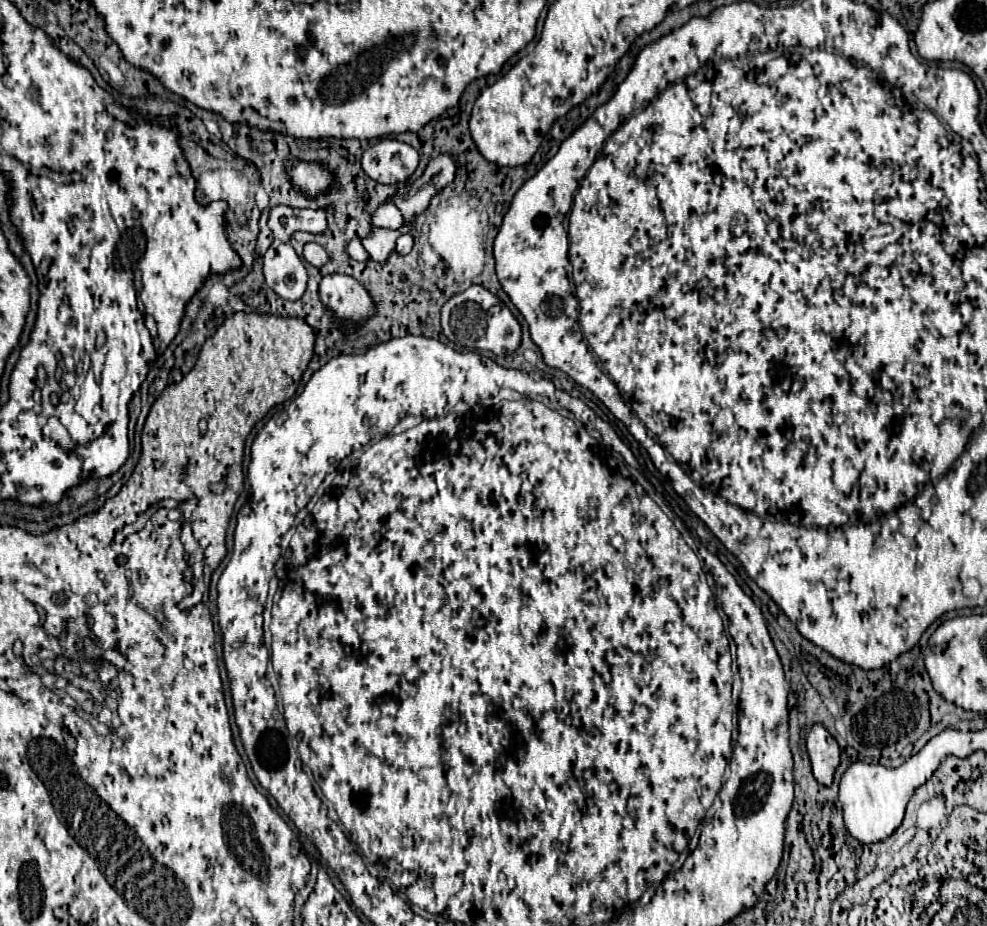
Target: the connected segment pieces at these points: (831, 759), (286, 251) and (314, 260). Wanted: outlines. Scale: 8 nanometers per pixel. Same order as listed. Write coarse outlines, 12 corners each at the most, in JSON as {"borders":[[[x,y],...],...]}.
{"borders":[[[823,725],[807,735],[813,775],[833,783],[839,745]],[[281,231],[263,255],[267,285],[283,299],[305,293],[307,271]],[[315,242],[305,244],[303,257],[315,267],[329,263],[327,249]]]}

